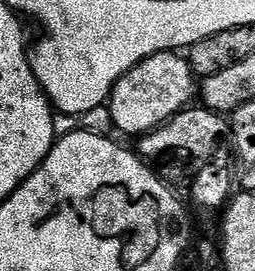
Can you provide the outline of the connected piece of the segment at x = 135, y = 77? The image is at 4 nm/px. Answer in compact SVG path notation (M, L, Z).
M161 51L140 61L120 81L108 100L115 128L126 135L141 137L162 127L175 115L179 115L196 99L196 76L190 60L178 51Z

